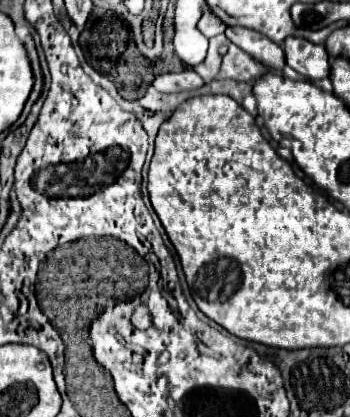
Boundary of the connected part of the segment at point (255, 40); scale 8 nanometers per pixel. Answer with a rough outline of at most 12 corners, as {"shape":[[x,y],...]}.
{"shape":[[228,26],[226,38],[272,70],[284,50],[256,30]]}

